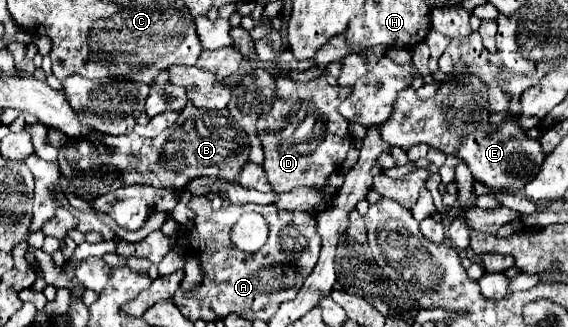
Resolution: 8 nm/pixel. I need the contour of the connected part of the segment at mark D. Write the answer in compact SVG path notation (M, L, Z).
M274 77L274 101L272 109L256 121L258 139L264 149L264 173L274 193L292 191L298 185L326 185L328 177L338 171L352 147L352 135L348 121L338 113L338 105L352 92L349 86L332 86L326 77L316 77L307 83L296 83L290 77Z

